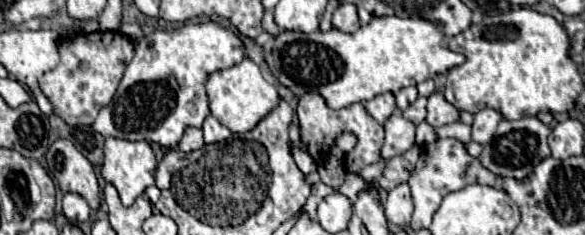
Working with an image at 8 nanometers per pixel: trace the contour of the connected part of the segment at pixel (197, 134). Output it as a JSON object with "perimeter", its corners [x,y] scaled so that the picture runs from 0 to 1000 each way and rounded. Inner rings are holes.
{"perimeter":[[[321,549],[311,583],[311,600],[304,609],[304,634],[315,643],[315,651],[325,651],[325,643],[335,643],[349,617],[349,591],[345,591],[345,557],[342,549]]]}

